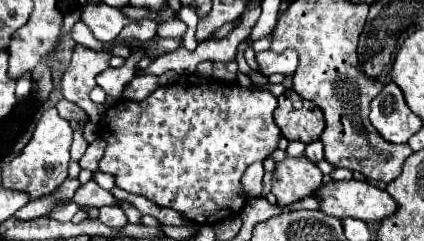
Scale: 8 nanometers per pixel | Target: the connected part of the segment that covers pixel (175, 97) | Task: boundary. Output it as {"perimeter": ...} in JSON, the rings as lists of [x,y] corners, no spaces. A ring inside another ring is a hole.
{"perimeter":[[[197,73],[181,75],[169,87],[155,89],[143,101],[119,99],[111,105],[99,123],[99,135],[107,141],[99,169],[111,173],[117,179],[117,187],[143,195],[159,207],[171,207],[187,217],[191,223],[215,225],[223,219],[237,217],[245,207],[245,191],[241,177],[245,169],[255,161],[265,161],[279,145],[283,137],[281,129],[273,121],[277,107],[275,95],[261,89],[245,89],[221,79],[201,77]]]}

